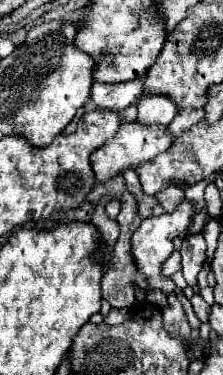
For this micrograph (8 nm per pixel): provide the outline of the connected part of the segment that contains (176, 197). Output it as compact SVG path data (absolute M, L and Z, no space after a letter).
M170 186L170 188L162 190L162 194L158 194L158 202L160 202L160 206L162 206L168 214L174 212L176 206L178 206L182 200L184 200L184 190L174 188L174 186Z

